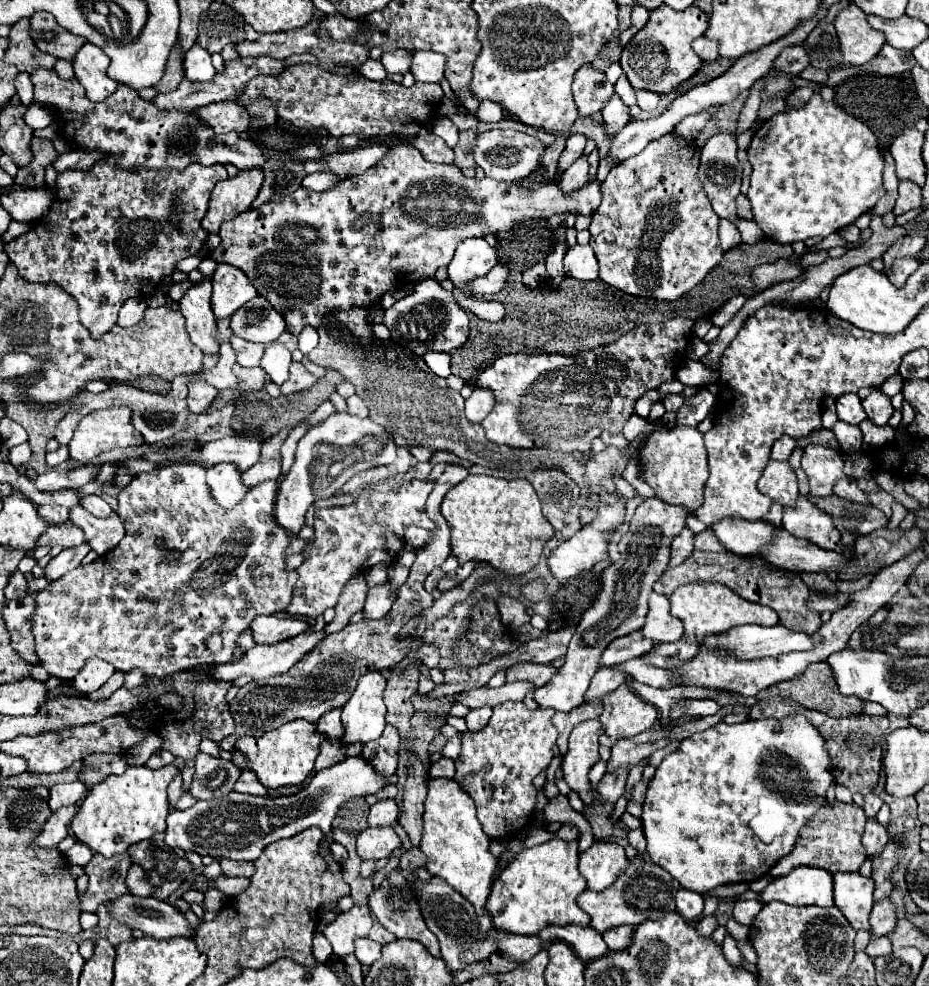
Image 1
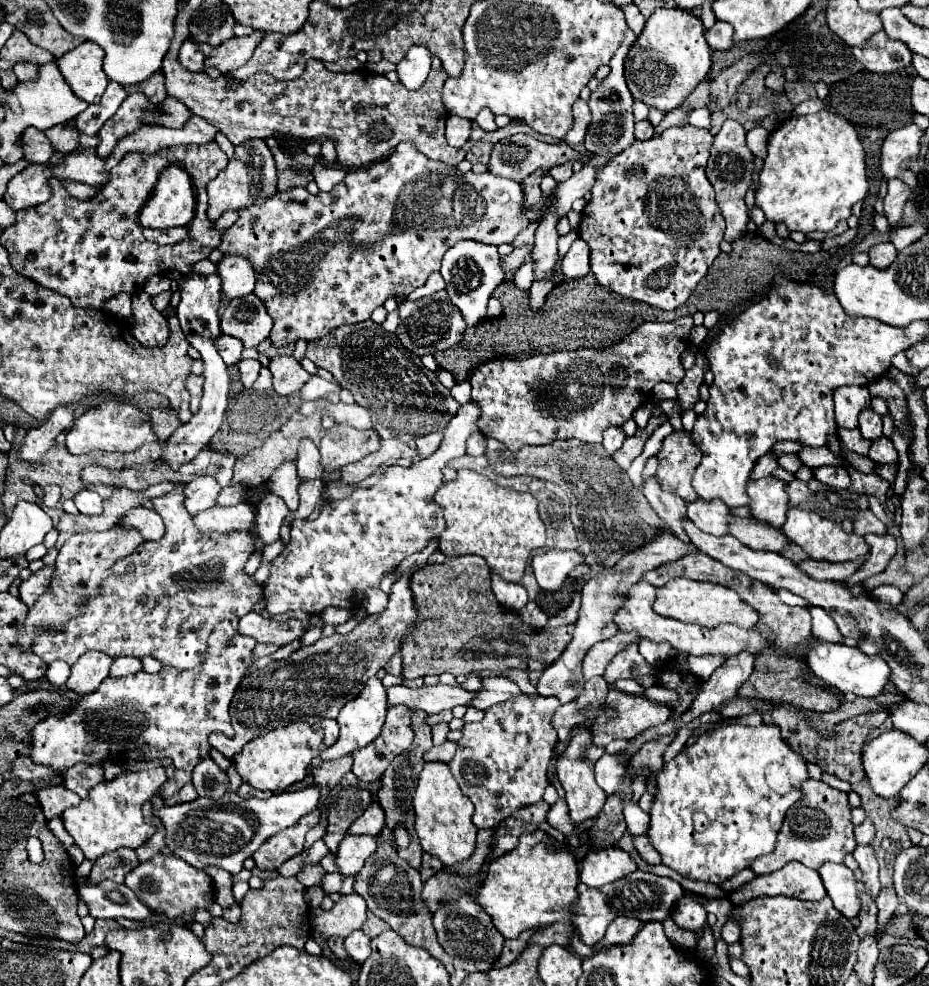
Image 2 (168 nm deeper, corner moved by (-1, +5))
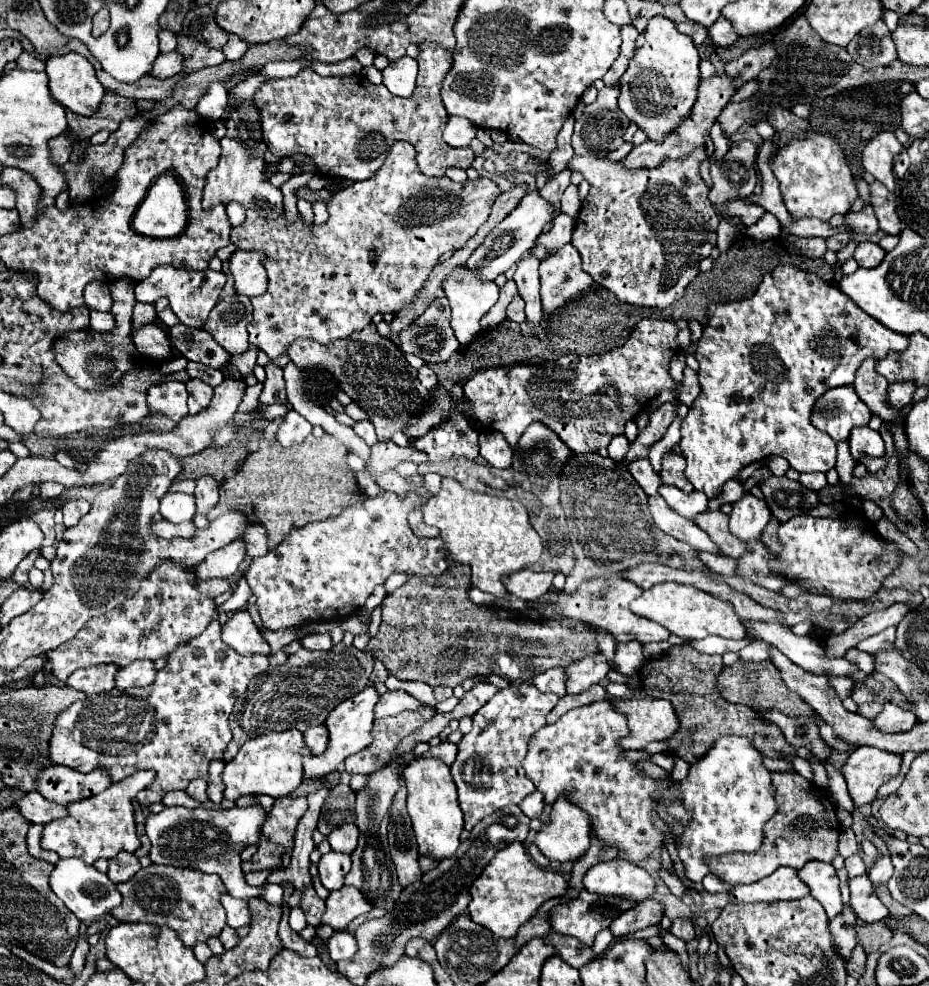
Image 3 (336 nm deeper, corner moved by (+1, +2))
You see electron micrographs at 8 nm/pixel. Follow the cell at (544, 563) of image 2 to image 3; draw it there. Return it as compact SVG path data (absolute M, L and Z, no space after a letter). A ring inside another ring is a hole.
M522 569L512 575L506 575L502 581L504 581L508 593L516 595L518 599L536 601L552 589L552 579L554 579L554 571Z

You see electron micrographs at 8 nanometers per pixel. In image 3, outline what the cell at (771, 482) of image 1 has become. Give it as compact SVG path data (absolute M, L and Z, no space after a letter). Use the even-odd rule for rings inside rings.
M746 493L740 501L734 503L734 509L730 513L730 531L742 541L760 539L764 527L770 523L770 509L764 499L754 497L752 493Z

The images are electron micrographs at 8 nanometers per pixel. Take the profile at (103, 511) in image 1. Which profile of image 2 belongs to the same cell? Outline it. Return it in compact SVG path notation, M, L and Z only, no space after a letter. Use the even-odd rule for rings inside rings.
M80 490L74 496L74 504L80 514L102 514L102 498L94 490Z

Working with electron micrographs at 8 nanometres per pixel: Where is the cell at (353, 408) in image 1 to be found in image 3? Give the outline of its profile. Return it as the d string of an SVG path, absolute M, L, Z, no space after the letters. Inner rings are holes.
M358 421L354 423L352 427L356 431L356 435L360 435L368 445L374 445L378 439L376 439L376 431L374 431L374 425L370 421Z

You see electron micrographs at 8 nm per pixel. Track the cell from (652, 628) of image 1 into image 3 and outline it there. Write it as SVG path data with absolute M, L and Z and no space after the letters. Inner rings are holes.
M614 573L614 575L596 577L596 579L580 585L580 589L572 597L560 595L560 599L554 605L538 607L538 611L540 611L542 617L548 617L548 619L552 619L556 613L560 613L562 617L568 617L568 619L576 619L576 621L582 621L582 623L590 623L590 625L602 627L602 629L610 631L618 643L624 643L624 641L640 641L640 643L666 641L670 637L668 629L664 629L662 625L658 625L658 623L654 623L650 619L636 617L634 613L630 613L630 603L636 597L640 597L640 595L642 595L642 589L638 585L634 585L628 579L622 579L622 575ZM604 585L608 585L610 589L606 591L604 597L600 597L600 591L602 591Z

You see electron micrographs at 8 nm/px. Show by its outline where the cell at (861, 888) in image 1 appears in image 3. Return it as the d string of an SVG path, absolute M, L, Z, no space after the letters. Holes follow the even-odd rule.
M810 861L798 871L798 875L810 887L812 897L824 905L830 919L834 919L838 913L842 913L840 881L838 881L836 869L830 863Z

